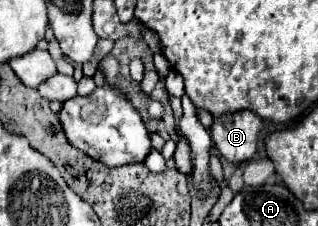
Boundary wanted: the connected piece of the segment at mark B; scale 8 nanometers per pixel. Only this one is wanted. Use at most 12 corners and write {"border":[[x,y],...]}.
{"border":[[248,110],[214,118],[214,148],[230,162],[252,160],[262,120]]}

